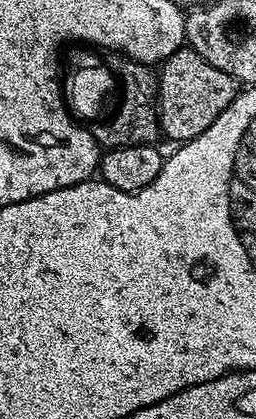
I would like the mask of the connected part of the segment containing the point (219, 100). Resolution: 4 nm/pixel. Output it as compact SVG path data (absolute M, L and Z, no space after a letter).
M181 49L165 59L158 71L156 111L160 115L163 138L173 139L179 145L206 133L220 114L229 107L238 94L237 80L231 79L222 69L210 65L191 49Z

